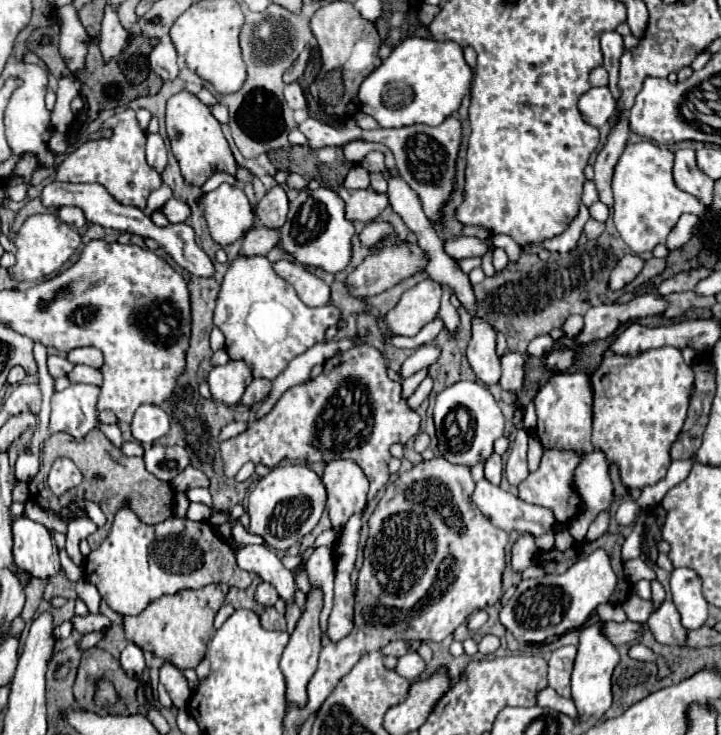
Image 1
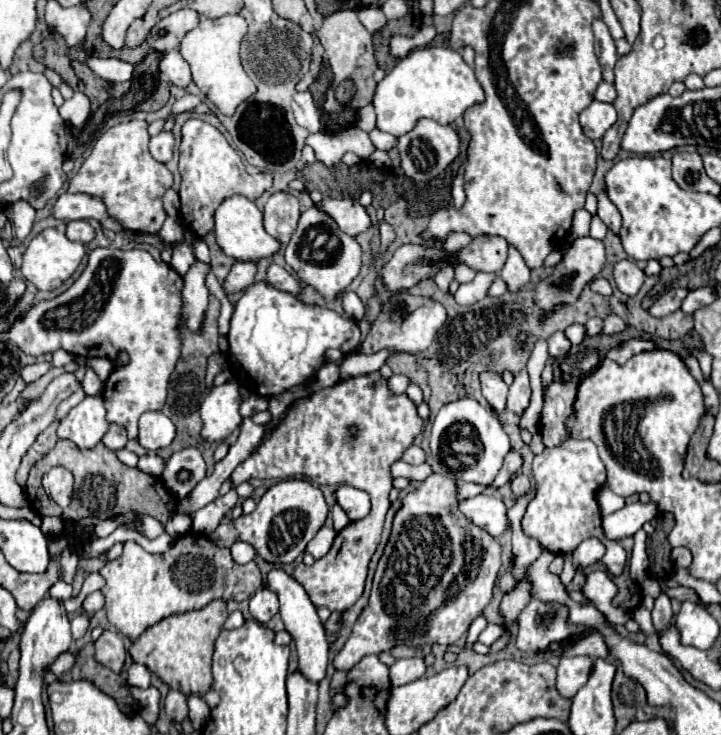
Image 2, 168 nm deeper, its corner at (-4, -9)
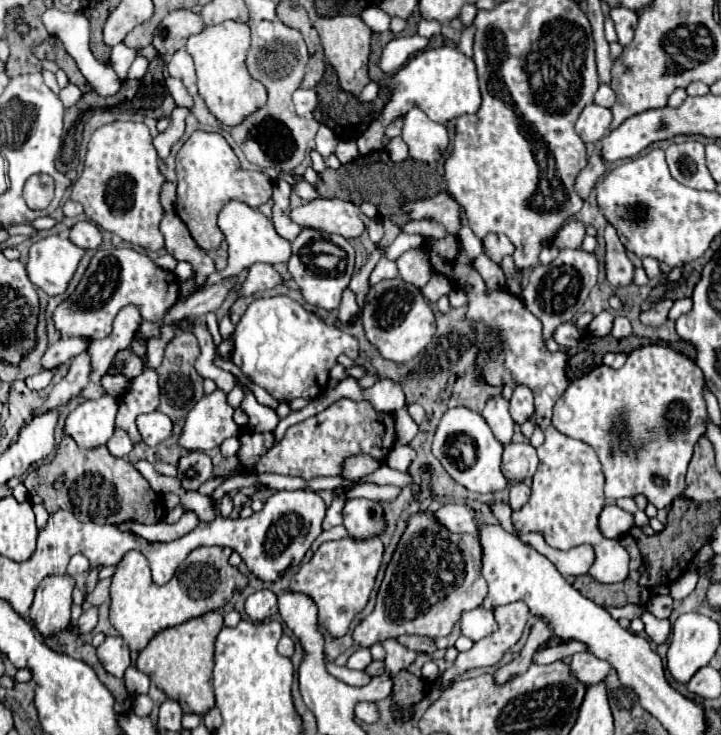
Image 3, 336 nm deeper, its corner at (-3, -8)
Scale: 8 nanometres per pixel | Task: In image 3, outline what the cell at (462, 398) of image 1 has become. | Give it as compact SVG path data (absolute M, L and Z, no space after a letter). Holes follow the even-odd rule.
M453 407L445 411L433 437L433 455L457 483L475 493L495 493L505 489L507 479L503 479L499 469L501 453L503 445L495 439L491 427L477 411L467 407Z

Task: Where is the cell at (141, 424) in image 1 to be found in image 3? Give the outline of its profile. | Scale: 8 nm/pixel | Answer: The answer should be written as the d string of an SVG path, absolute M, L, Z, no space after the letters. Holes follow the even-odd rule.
M151 411L151 413L143 413L137 417L137 427L139 433L143 437L143 441L149 447L157 447L159 443L163 443L167 437L171 437L171 419L167 415L163 415L161 411Z

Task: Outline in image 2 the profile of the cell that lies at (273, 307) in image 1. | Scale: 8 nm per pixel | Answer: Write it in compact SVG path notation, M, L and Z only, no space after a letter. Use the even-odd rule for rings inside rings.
M258 282L248 286L234 306L228 342L232 376L250 392L270 398L312 382L324 366L324 352L328 348L338 348L344 354L356 352L360 346L360 328L354 320L344 320L334 310L302 304L296 296Z

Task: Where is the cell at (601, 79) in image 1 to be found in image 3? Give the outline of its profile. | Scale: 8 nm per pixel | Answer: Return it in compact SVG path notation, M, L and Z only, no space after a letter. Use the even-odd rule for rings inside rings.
M601 83L599 89L597 89L597 93L595 93L595 103L597 103L597 105L603 105L603 107L611 107L611 105L615 103L615 93L613 93L613 89L611 89L609 85Z

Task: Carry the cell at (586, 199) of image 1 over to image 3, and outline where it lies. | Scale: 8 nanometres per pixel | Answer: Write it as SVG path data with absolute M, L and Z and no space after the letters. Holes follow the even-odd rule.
M571 219L557 231L553 245L559 249L567 249L567 247L577 249L577 247L581 247L583 237L585 237L585 225L577 219Z

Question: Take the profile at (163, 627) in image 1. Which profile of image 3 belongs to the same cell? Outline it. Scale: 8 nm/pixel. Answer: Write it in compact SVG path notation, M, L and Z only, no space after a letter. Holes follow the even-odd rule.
M219 609L205 615L193 617L181 625L159 631L149 645L139 651L135 661L137 669L143 671L169 699L175 699L185 713L205 715L213 705L213 643L223 627L223 615Z

